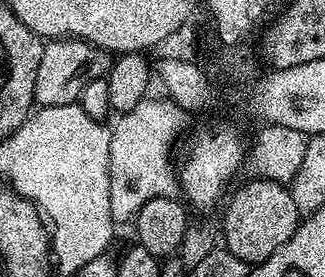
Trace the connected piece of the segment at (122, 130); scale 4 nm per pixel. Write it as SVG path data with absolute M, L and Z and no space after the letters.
M144 99L137 103L128 113L118 118L116 125L110 126L111 142L109 143L109 211L116 223L130 222L135 214L149 203L149 199L158 197L175 197L177 193L177 165L171 162L171 152L175 149L175 140L183 133L187 125L188 114L170 99L151 101Z

